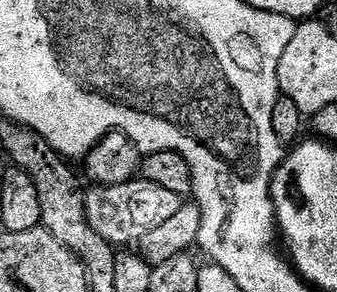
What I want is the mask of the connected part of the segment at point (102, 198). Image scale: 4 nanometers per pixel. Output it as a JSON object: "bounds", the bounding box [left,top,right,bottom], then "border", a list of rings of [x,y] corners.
{"bounds":[85,180,183,248],"border":[[[132,180],[127,183],[115,184],[114,186],[94,185],[85,195],[85,211],[87,220],[103,240],[107,240],[114,248],[129,248],[140,243],[147,232],[155,232],[166,220],[171,220],[175,212],[183,205],[182,195],[170,192],[168,188],[162,188],[160,184],[151,184],[144,180]]]}

